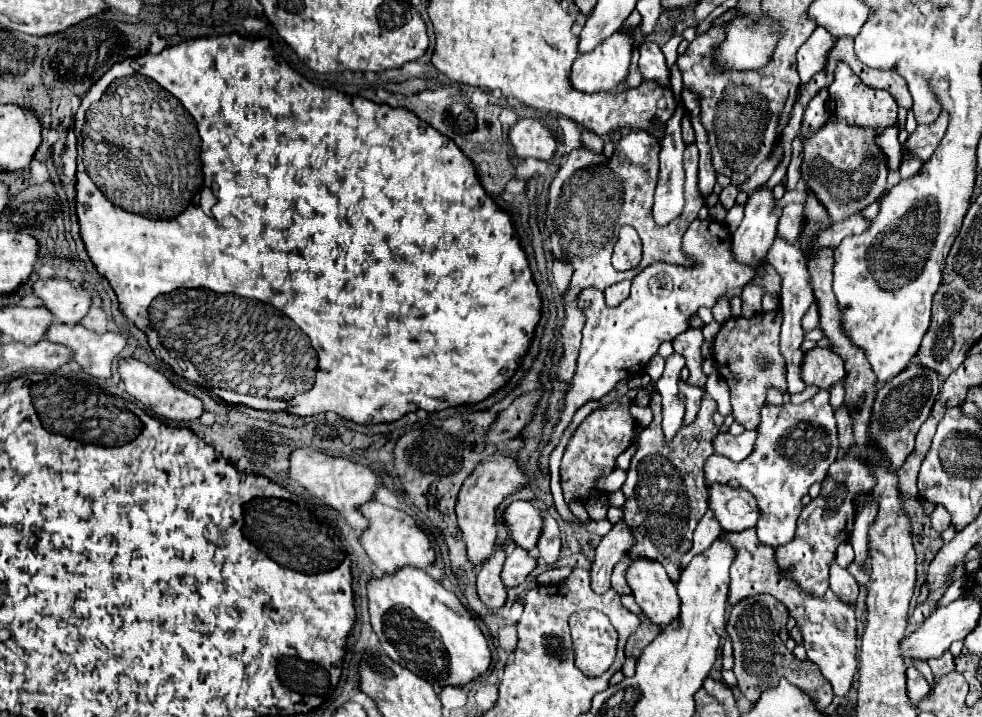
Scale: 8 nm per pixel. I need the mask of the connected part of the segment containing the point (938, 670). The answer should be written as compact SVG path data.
M947 650L941 658L929 660L929 666L931 666L931 670L933 670L935 676L945 676L945 674L949 674L951 670L955 670L955 662L953 662L953 656L951 656L949 650Z

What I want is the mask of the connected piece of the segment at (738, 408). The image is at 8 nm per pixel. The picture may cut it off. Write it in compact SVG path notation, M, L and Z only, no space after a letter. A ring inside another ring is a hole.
M761 312L753 318L729 318L723 322L719 334L713 340L713 356L719 374L727 380L731 390L731 406L735 422L743 424L747 430L759 426L759 408L765 404L765 394L769 386L785 392L785 360L779 354L779 328L781 312Z

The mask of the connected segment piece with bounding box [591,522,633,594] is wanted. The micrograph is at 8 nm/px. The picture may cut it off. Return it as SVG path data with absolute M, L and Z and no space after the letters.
M615 524L609 534L603 536L595 550L595 560L591 566L591 588L595 594L603 594L611 588L609 578L613 566L625 556L625 550L631 548L633 536L625 524Z

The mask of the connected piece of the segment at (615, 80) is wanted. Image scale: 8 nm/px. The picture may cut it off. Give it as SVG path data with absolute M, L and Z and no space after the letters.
M615 32L613 36L603 40L593 52L581 54L573 62L571 86L581 90L581 92L587 92L587 94L593 94L593 92L613 92L617 88L617 84L625 82L625 78L629 74L631 50L633 50L633 38L629 34L625 34L625 32Z

